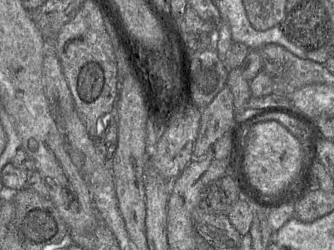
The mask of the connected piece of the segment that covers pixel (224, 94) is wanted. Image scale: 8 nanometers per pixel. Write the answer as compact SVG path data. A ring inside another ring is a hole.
M225 85L215 98L202 109L200 129L194 143L193 159L202 159L221 137L225 135L236 120L233 94Z

